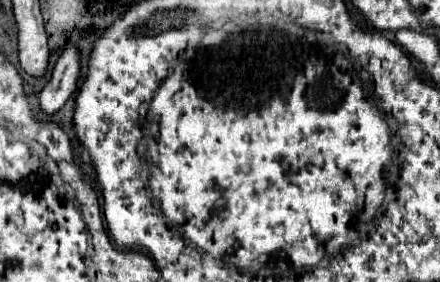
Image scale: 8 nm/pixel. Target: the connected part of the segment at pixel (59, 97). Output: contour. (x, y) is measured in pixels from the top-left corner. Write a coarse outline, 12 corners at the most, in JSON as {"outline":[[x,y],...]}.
{"outline":[[68,46],[52,80],[38,94],[40,110],[56,114],[76,90],[78,48]]}

